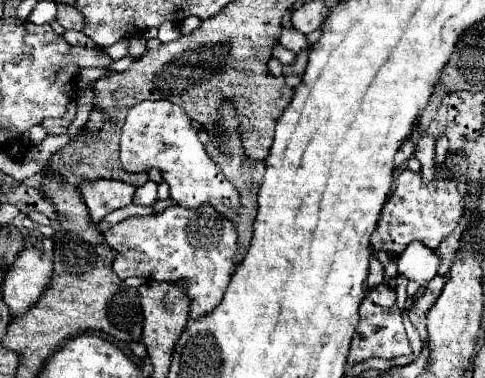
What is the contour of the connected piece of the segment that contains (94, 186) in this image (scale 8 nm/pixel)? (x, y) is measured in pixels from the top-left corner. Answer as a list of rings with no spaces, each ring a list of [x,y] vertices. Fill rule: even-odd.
[[[100,179],[94,183],[82,185],[82,195],[86,195],[86,207],[94,223],[104,219],[106,213],[112,213],[114,209],[130,205],[134,191],[136,187],[132,187],[130,183],[114,181],[114,179]]]

